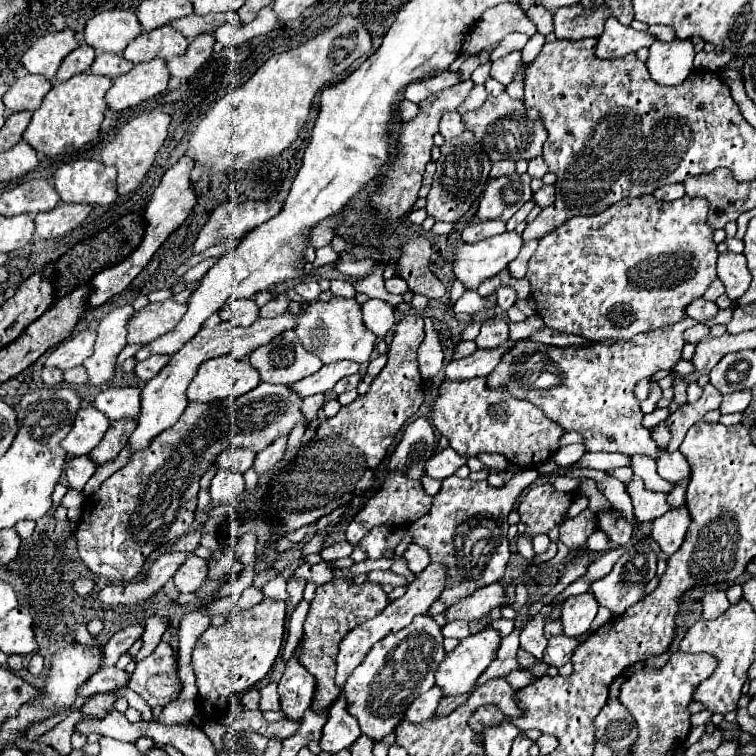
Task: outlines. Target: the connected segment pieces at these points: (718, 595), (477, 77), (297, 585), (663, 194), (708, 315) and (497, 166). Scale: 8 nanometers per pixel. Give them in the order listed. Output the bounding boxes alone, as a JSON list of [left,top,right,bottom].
[[702,589,728,619],[470,62,491,85],[288,577,304,607],[652,183,684,201],[686,299,718,323],[490,161,516,179]]

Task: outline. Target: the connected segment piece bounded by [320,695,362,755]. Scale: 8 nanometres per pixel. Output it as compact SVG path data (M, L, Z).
M340 695L328 713L328 723L324 725L320 747L322 747L322 751L334 755L344 749L350 749L350 745L360 735L362 733L360 733L358 721L356 721L356 717L346 713L346 699L344 699L344 695Z

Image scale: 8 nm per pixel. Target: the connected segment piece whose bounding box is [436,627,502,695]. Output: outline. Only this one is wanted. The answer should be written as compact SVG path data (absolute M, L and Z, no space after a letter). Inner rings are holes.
M490 627L462 639L460 645L448 653L438 667L436 685L442 687L444 695L460 695L470 691L474 681L494 661L500 643L500 633Z

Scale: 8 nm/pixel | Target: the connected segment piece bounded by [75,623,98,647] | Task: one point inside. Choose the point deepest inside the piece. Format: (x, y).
(83, 636)

